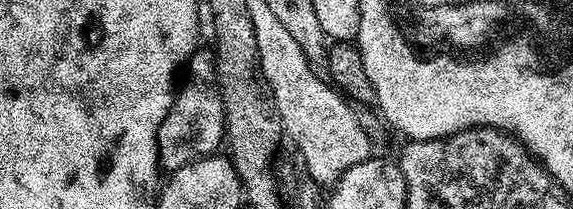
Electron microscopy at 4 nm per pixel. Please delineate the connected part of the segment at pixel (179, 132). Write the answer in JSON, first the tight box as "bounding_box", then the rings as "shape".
{"bounding_box":[157,49,225,172],"shape":[[[196,49],[186,63],[185,77],[178,87],[173,104],[157,128],[159,164],[167,172],[187,166],[196,158],[214,155],[218,151],[215,149],[225,142],[225,116],[223,101],[217,89],[215,60],[210,49],[203,49]]]}

